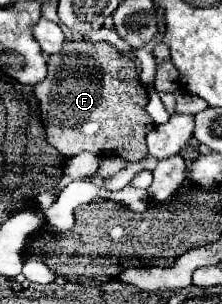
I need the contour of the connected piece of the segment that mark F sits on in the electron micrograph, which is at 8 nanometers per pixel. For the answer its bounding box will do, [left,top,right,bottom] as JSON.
[33,40,153,162]

